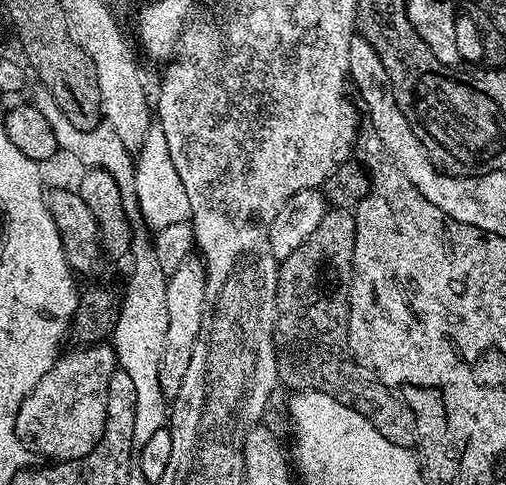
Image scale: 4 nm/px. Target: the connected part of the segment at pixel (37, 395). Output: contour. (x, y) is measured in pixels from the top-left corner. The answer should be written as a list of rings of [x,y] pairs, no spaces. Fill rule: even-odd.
[[[111,343],[73,349],[73,352],[65,351],[36,383],[35,390],[23,400],[16,415],[17,421],[28,420],[28,451],[37,457],[49,456],[52,462],[77,460],[98,446],[106,426],[108,383],[118,370],[116,350]]]

